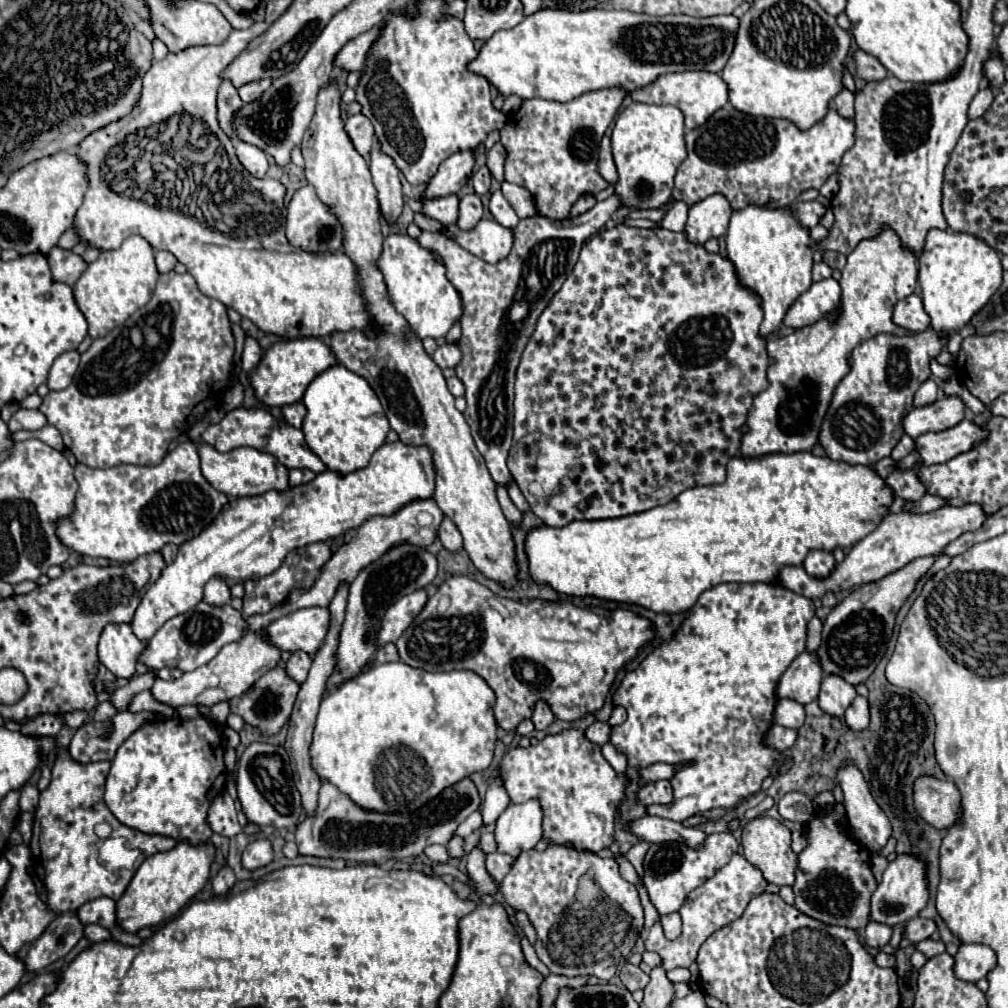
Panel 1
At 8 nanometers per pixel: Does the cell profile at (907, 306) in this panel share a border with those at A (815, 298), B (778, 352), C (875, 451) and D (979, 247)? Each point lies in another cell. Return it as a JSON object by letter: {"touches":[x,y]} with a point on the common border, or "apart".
{"A":"apart","B":{"touches":[892,313]},"C":{"touches":[922,329]},"D":{"touches":[924,308]}}

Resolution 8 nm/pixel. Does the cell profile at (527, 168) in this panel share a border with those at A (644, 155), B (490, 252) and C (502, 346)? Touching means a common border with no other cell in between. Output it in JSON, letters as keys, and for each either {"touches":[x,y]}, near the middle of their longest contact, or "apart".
{"A":{"touches":[615,117]},"B":"apart","C":{"touches":[551,218]}}

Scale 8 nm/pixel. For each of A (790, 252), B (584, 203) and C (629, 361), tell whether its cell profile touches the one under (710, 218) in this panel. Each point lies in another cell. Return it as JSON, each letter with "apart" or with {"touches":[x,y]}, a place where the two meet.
{"A":{"touches":[728,223]},"B":"apart","C":{"touches":[691,242]}}

